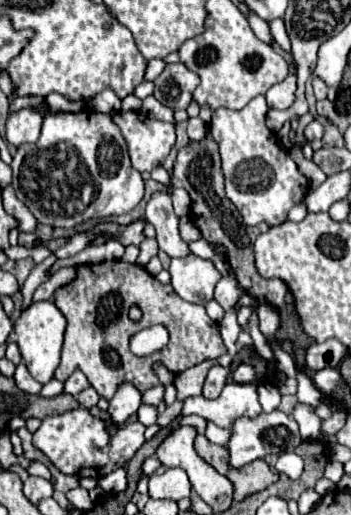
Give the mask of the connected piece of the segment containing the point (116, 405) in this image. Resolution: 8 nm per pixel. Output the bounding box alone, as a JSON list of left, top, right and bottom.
[108,385,142,427]

